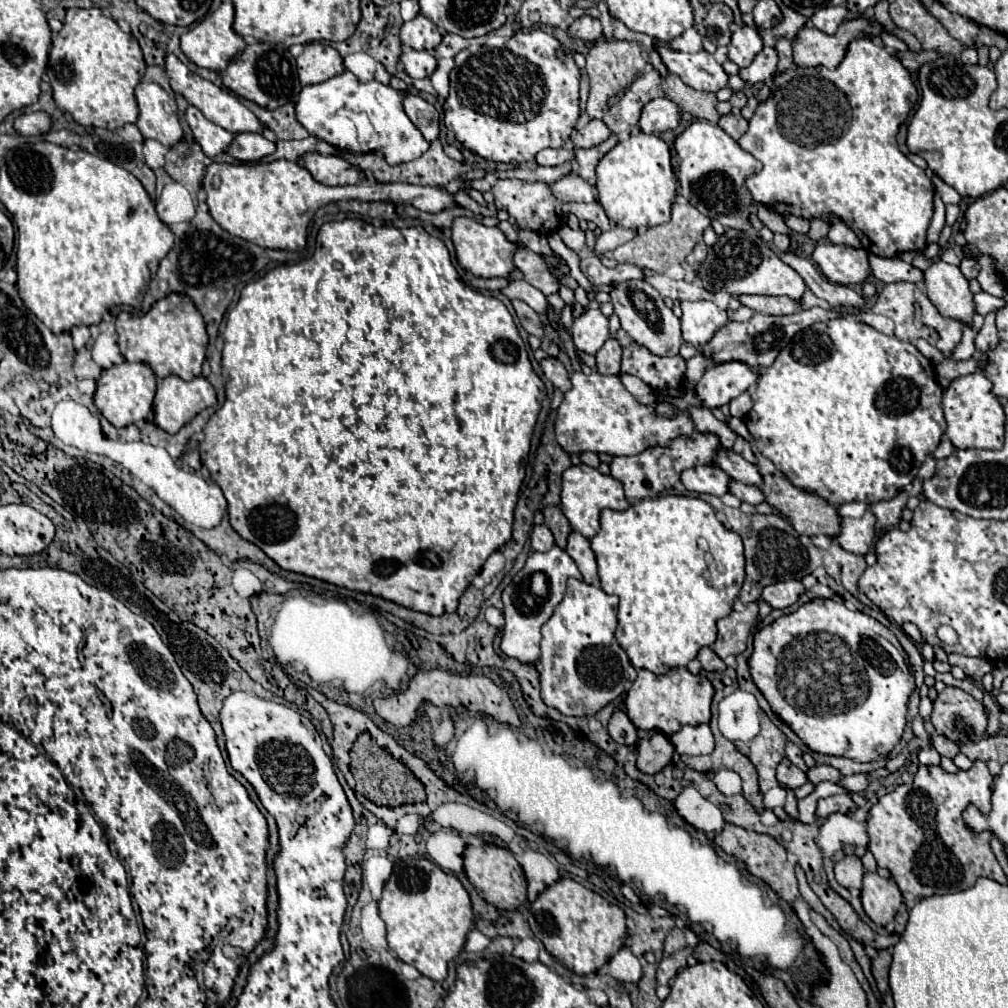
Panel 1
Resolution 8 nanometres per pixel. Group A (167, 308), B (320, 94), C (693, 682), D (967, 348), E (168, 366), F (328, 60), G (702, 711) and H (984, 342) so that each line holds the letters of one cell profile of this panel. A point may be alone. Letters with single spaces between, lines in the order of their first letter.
A E
B
C G
D
F
H

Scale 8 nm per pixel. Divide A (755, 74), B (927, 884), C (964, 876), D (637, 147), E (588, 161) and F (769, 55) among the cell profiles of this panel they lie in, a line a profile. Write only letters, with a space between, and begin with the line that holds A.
A F
B C
D
E

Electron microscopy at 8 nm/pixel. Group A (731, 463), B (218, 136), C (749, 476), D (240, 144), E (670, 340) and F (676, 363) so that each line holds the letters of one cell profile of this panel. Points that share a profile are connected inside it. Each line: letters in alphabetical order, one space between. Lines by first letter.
A C
B
D
E
F

